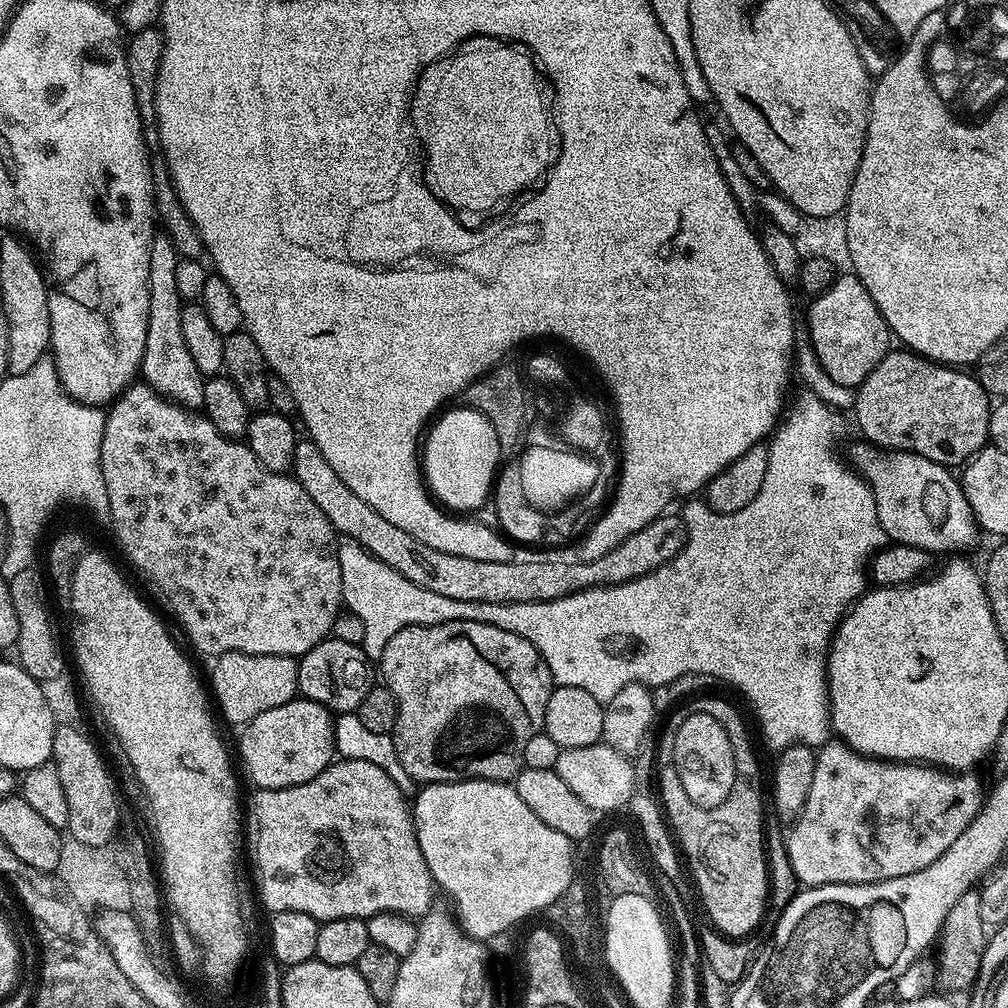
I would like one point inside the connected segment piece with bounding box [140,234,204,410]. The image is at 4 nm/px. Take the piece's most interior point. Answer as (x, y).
(166, 367)

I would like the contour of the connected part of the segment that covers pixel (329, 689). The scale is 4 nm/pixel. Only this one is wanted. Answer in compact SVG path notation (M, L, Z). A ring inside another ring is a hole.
M329 638L299 657L299 695L303 699L318 702L333 714L355 713L362 698L366 698L366 694L374 686L372 672L374 676L373 665L361 645Z

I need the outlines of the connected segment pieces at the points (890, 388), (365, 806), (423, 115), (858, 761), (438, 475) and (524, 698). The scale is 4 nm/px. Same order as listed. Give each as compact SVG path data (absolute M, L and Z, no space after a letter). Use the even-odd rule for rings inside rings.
M896 350L889 351L887 356L882 358L882 362L878 362L878 366L874 366L874 370L870 373L859 388L855 389L856 396L856 424L860 427L860 432L865 441L869 444L876 445L877 448L891 450L893 452L913 452L922 458L930 458L930 462L938 462L944 465L945 468L952 470L957 466L963 466L980 451L981 448L988 444L988 427L990 426L990 410L992 409L993 401L988 395L988 391L980 384L975 375L966 373L956 366L945 366L938 364L934 360L925 360L924 357L916 355L911 350Z
M337 759L335 762L329 764L326 770L322 770L322 774L318 774L314 778L310 778L310 782L302 782L298 786L286 786L285 788L262 788L253 791L253 796L246 800L246 836L248 832L248 852L252 855L252 864L256 867L256 888L258 893L258 900L261 905L264 904L269 908L269 913L275 914L278 912L289 912L290 910L298 910L302 914L310 914L310 918L314 918L317 922L325 920L333 920L334 918L358 918L359 920L367 920L368 917L378 914L379 912L401 912L403 916L411 916L413 918L423 917L424 913L429 911L433 905L432 902L432 888L434 892L434 881L430 870L426 866L426 858L422 858L422 850L418 846L418 838L416 837L416 827L412 821L412 810L410 807L410 800L403 796L402 791L398 790L398 786L394 778L382 770L382 766L376 766L372 762L362 760L347 760Z
M474 36L470 40L465 40L455 50L449 52L446 56L440 57L429 68L425 68L420 73L420 79L417 80L412 93L410 119L413 128L416 129L416 139L420 141L420 147L424 155L424 180L427 182L429 190L452 210L461 208L464 212L484 212L487 208L502 203L507 196L522 191L523 188L529 187L528 189L531 189L533 187L531 184L536 179L539 181L542 174L551 169L560 153L560 131L556 129L554 100L546 87L545 77L542 75L537 61L527 51L517 47L515 43L493 40L487 36Z
M828 742L816 752L816 765L814 766L814 782L810 782L810 794L806 798L806 806L800 811L791 825L792 833L786 836L790 866L794 866L794 874L801 885L817 888L823 884L873 884L890 878L902 878L906 874L914 874L918 870L926 870L930 862L938 862L950 845L958 839L958 834L970 826L970 822L980 813L980 806L984 802L985 793L980 792L980 780L976 774L965 774L960 770L941 770L936 766L929 766L923 762L893 762L881 760L874 756L864 756L855 752L851 746L843 742Z
M459 407L453 412L445 411L431 425L432 433L430 428L428 441L426 436L422 444L422 472L427 487L445 509L468 514L471 508L480 508L483 504L485 507L489 503L502 453L498 434L494 434L494 426L490 426L487 418L474 408Z
M451 620L445 624L411 624L390 642L382 650L378 661L378 672L384 675L383 683L394 694L398 706L398 718L391 730L393 744L397 750L398 761L410 778L421 785L429 784L453 784L455 780L499 780L501 782L515 781L516 775L524 767L522 754L526 751L526 742L534 738L544 727L546 718L546 702L550 702L550 694L554 687L554 681L546 662L540 657L540 651L526 638L518 638L518 634L510 634L510 630L498 630L498 626L490 626L473 620Z

